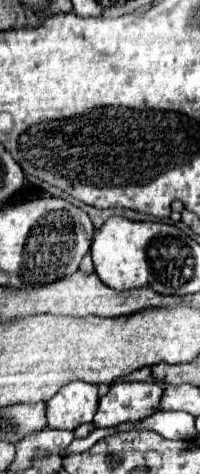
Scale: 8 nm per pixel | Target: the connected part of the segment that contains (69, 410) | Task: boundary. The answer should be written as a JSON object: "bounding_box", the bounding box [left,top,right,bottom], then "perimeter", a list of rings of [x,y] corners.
{"bounding_box":[46,382,98,430],"perimeter":[[[70,382],[62,386],[48,402],[46,402],[46,418],[50,428],[60,428],[60,430],[74,430],[80,424],[92,422],[94,414],[98,410],[98,388],[94,384],[86,382]]]}

